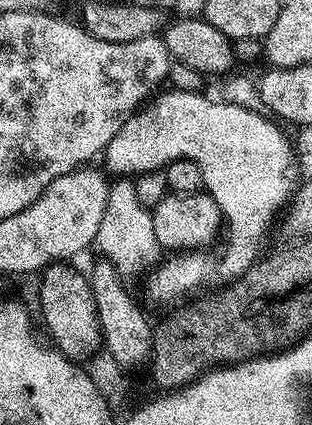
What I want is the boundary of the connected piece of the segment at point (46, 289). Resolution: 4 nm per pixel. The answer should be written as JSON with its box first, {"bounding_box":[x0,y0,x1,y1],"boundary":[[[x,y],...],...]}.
{"bounding_box":[39,261,102,363],"boundary":[[[62,261],[45,266],[39,278],[40,314],[44,317],[51,345],[62,351],[71,362],[83,363],[84,358],[90,357],[102,346],[98,304],[94,304],[94,292],[88,283],[87,273],[83,269],[75,270],[72,264]]]}

